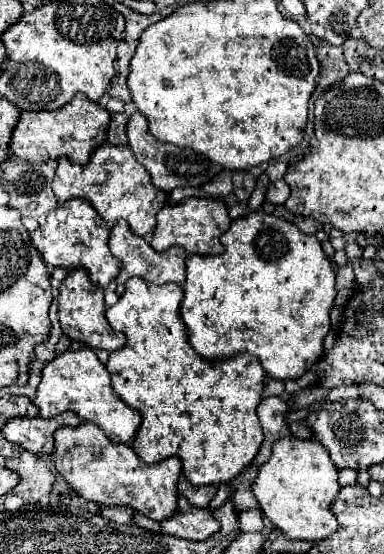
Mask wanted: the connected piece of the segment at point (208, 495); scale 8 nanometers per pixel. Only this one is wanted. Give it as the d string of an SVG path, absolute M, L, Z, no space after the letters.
M185 479L181 483L181 495L187 497L189 503L195 505L195 507L209 507L215 493L217 493L217 485L201 485L201 487L197 487L197 485L191 485Z

